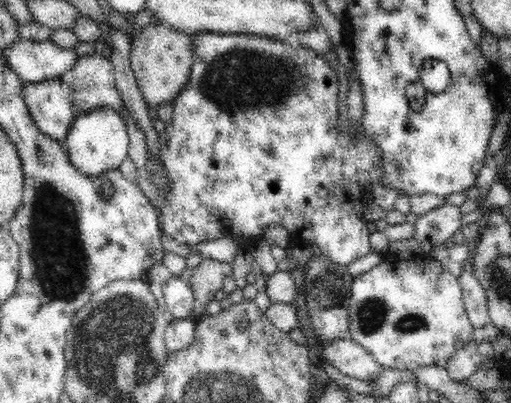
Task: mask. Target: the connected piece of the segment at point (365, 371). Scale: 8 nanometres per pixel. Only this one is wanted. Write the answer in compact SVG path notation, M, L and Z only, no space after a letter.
M351 338L323 342L322 355L327 363L338 368L343 374L359 380L377 379L384 369L366 348Z

